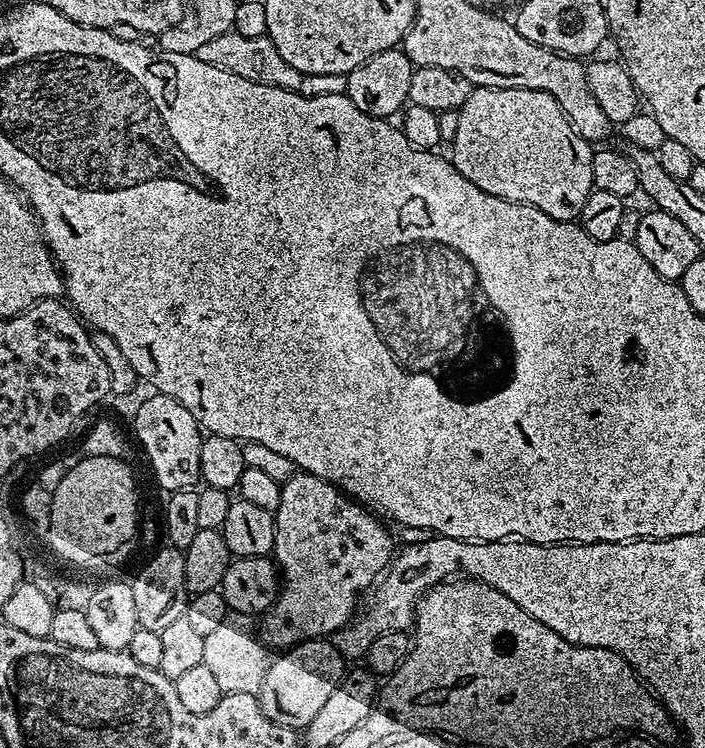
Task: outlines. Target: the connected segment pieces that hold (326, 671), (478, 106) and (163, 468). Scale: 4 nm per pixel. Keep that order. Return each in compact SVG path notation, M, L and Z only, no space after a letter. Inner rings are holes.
M328 638L301 640L299 644L281 651L277 656L280 657L277 660L275 657L269 663L255 698L260 704L262 714L266 714L270 722L303 730L314 720L318 710L326 706L330 694L334 694L334 690L344 679L346 661Z
M473 87L470 98L458 110L458 134L454 134L450 148L456 172L478 186L478 190L515 204L529 204L555 220L575 221L582 202L586 202L593 189L590 174L593 145L579 136L556 99L542 90Z
M151 394L136 408L131 431L137 445L144 447L148 464L156 475L156 480L165 488L165 493L186 492L201 483L200 455L202 454L202 429L194 414L186 410L174 398ZM136 431L136 436L135 432ZM140 443L140 444L139 444Z

